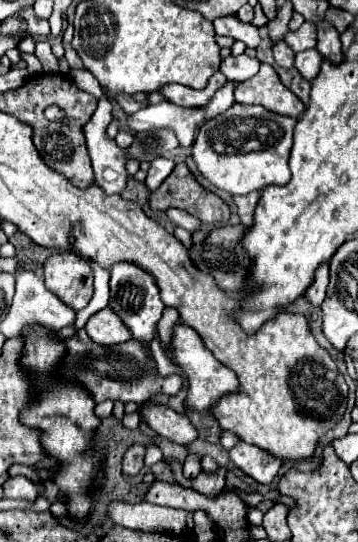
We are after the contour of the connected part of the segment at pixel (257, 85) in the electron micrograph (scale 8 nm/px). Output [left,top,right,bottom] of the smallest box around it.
[235,63,305,117]

